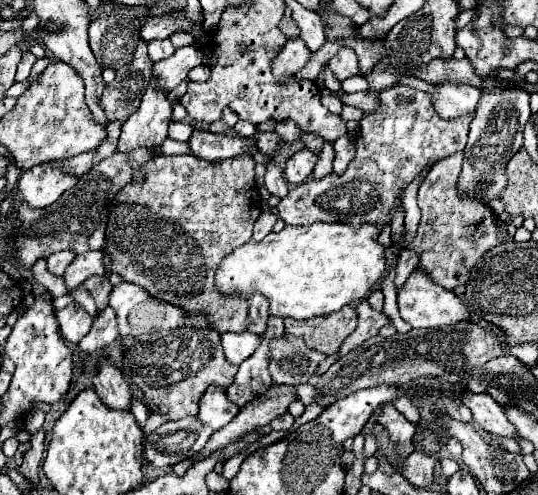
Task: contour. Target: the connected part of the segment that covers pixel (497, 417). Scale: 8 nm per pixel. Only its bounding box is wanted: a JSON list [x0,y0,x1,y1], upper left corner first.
[460,390,516,438]

